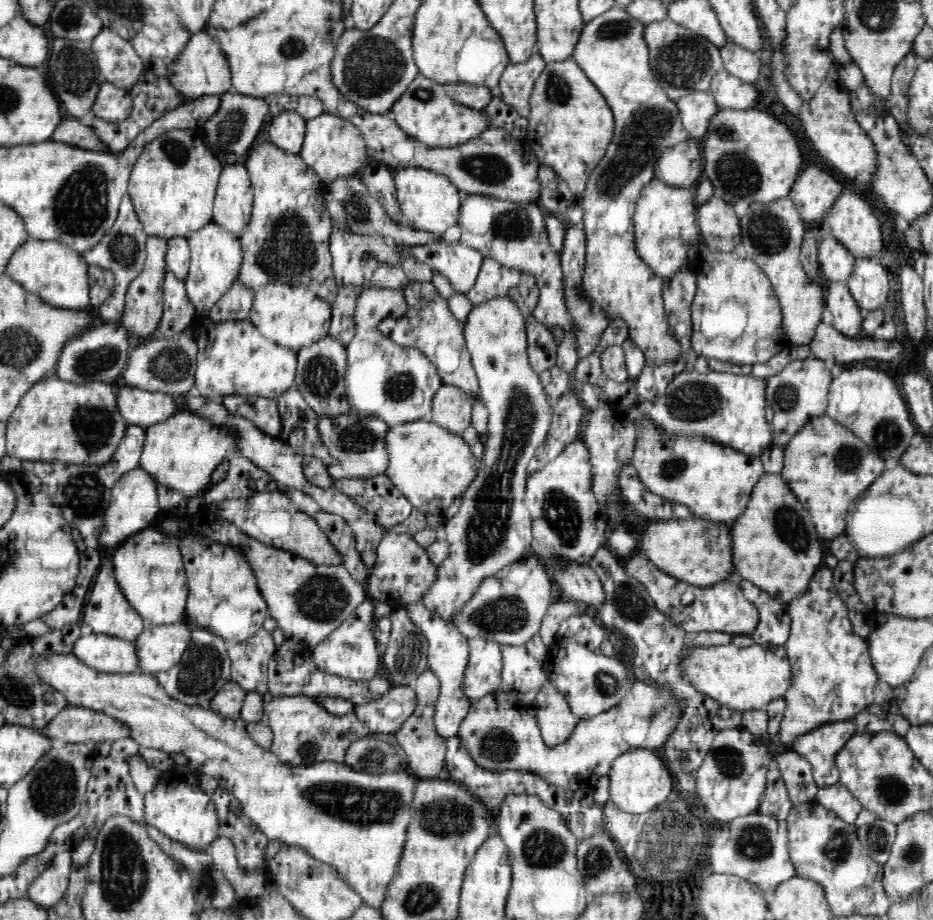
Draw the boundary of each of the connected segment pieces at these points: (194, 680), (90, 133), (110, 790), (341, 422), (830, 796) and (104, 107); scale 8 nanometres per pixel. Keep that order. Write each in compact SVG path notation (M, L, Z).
M193 628L188 648L180 662L166 672L155 673L157 681L170 697L183 702L185 705L200 705L209 708L209 702L215 694L231 680L231 660L227 653L227 643L223 638L208 632Z
M79 119L62 122L56 128L56 132L52 133L52 140L65 142L84 150L108 152L105 144L96 136L96 133L88 125L82 124Z
M125 738L112 742L105 750L99 750L96 754L92 776L87 786L86 798L82 802L81 810L72 820L58 825L50 836L49 842L42 854L30 855L21 866L14 871L14 899L26 898L28 886L46 867L49 867L55 854L76 851L79 845L87 839L94 840L102 829L103 822L111 815L125 815L136 822L144 823L143 795L136 789L130 777L130 766L127 757L139 752L139 744L132 739Z
M346 413L335 418L321 415L318 420L318 435L330 461L327 471L334 479L368 478L384 473L387 469L387 452L384 436L389 429L386 423L376 417L363 417L356 413Z
M840 781L837 785L819 788L815 802L820 803L830 813L834 813L840 820L851 825L854 825L858 814L863 810L860 802Z
M103 80L91 110L107 122L118 122L130 116L133 102L129 92L120 90L117 86Z

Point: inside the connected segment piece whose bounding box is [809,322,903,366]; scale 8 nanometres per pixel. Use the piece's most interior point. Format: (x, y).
(828, 343)

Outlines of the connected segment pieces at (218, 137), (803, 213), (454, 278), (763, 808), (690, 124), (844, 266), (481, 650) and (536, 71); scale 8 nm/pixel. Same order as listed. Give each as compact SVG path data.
M232 91L223 93L219 98L218 110L203 123L200 129L203 133L203 141L217 159L222 161L222 164L231 161L231 157L242 161L252 152L254 140L256 140L258 132L262 130L264 116L268 113L269 106L265 99L250 97Z
M803 167L795 178L789 196L802 220L813 224L830 210L841 191L842 186L824 170Z
M460 240L454 243L432 241L427 245L414 247L409 254L416 262L446 275L453 290L464 295L474 287L484 262L482 253Z
M772 760L767 773L767 788L756 813L776 820L787 820L792 808L782 774L778 771L777 762Z
M694 91L675 101L681 121L690 138L702 138L710 119L720 109L709 91Z
M834 238L819 242L817 252L820 274L831 282L848 282L852 270L852 256L848 249Z
M482 638L469 640L469 659L460 688L472 704L498 690L502 680L502 647Z
M536 52L521 65L509 64L499 80L502 102L514 107L521 117L530 114L529 98L536 79L547 62Z

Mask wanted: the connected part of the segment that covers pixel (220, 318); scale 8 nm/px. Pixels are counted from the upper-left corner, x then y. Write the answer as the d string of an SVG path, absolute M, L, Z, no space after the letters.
M240 281L233 282L225 297L221 299L208 314L212 323L222 323L230 320L249 319L253 308L255 292L244 287Z

